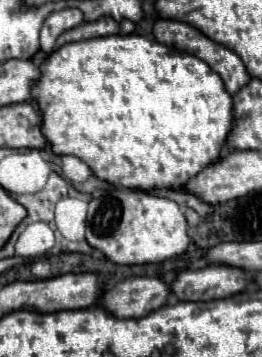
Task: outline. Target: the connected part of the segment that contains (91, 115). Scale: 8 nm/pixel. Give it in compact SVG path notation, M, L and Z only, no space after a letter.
M107 35L105 39L83 39L81 43L65 43L65 47L59 47L57 51L49 53L41 65L41 79L33 85L33 101L37 103L37 109L41 111L43 123L41 123L41 133L45 135L47 143L51 145L51 151L55 155L75 155L81 161L85 161L91 169L91 173L107 181L115 187L127 187L127 189L141 189L141 191L151 191L151 189L177 189L191 177L195 177L203 167L209 163L217 161L223 147L225 139L231 129L233 121L233 99L225 91L221 77L209 69L209 65L195 55L175 51L171 47L165 47L163 43L149 41L143 35Z

